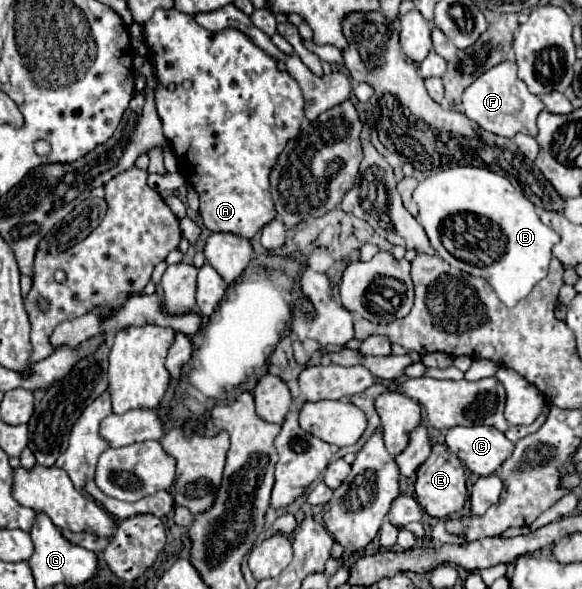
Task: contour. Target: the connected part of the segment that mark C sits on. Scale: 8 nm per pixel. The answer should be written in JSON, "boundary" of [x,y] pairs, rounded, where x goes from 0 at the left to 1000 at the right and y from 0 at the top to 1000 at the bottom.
{"boundary":[[[787,723],[766,733],[766,757],[821,808],[842,808],[880,771],[883,754],[849,723]]]}

